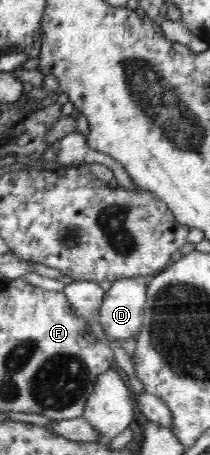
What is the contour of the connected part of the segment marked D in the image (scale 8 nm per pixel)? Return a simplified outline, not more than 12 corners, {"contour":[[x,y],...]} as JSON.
{"contour":[[117,280],[99,308],[115,342],[142,328],[148,282]]}

